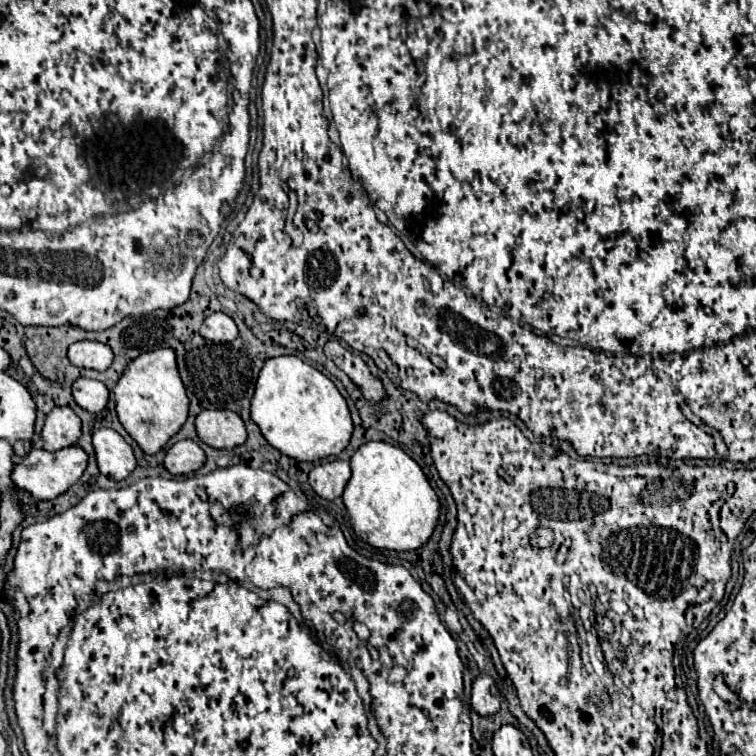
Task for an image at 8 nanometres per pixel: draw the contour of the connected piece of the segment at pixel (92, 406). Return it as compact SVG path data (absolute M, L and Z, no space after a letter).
M80 377L72 383L74 401L88 413L100 413L108 403L108 389L104 383Z

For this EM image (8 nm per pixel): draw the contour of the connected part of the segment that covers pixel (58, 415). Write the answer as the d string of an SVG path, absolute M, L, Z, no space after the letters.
M54 407L44 421L42 441L46 451L58 451L70 447L82 435L82 423L70 407Z

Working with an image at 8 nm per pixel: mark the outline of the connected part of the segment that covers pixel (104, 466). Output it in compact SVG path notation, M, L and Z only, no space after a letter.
M108 427L96 429L92 433L92 445L96 453L96 463L102 475L114 481L122 481L134 471L136 459L134 459L132 447L114 429L108 429Z

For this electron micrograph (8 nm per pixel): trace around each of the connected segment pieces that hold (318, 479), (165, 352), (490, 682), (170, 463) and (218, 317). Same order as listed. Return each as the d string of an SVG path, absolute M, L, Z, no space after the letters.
M342 459L324 461L310 471L310 487L324 499L340 497L350 479L350 463Z
M164 347L136 357L114 387L114 397L118 419L128 435L142 447L144 453L158 453L166 445L166 441L178 433L188 417L190 401L176 369L174 349Z
M478 677L472 685L472 707L478 715L488 717L500 709L502 695L492 677Z
M176 441L164 457L164 467L172 473L172 475L184 475L190 471L196 471L204 465L206 455L204 451L198 447L198 443L194 441Z
M212 313L204 319L200 335L212 343L230 343L238 337L238 327L226 313Z

